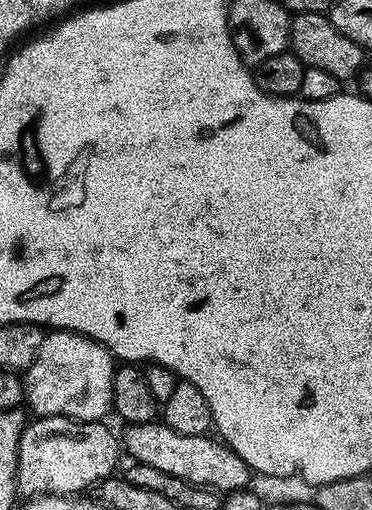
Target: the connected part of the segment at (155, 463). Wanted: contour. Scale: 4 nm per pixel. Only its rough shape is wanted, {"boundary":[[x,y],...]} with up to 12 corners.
{"boundary":[[126,425],[131,462],[189,485],[245,489],[250,466],[217,436]]}

